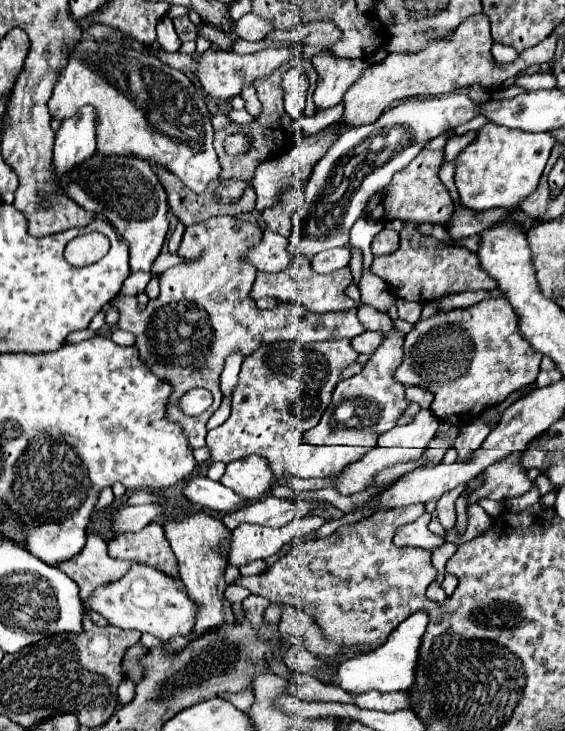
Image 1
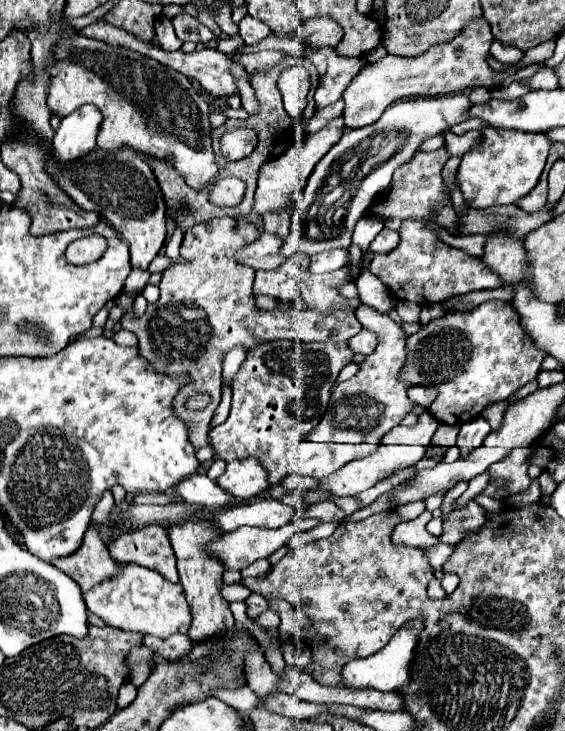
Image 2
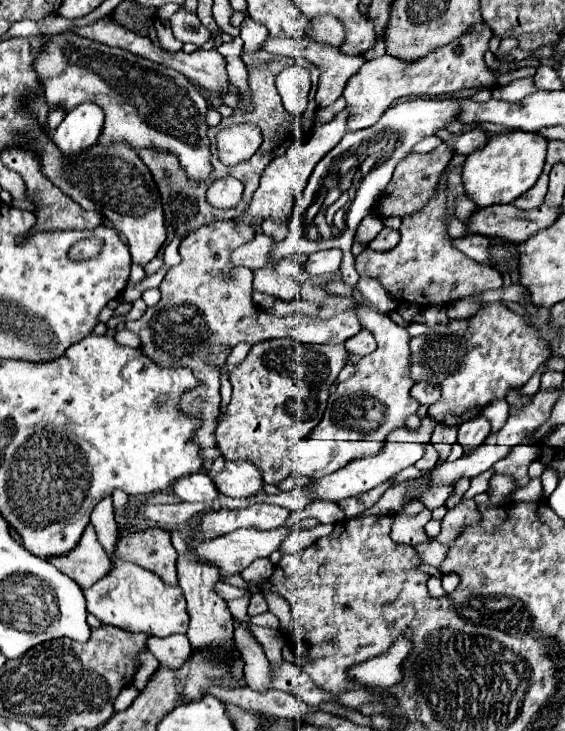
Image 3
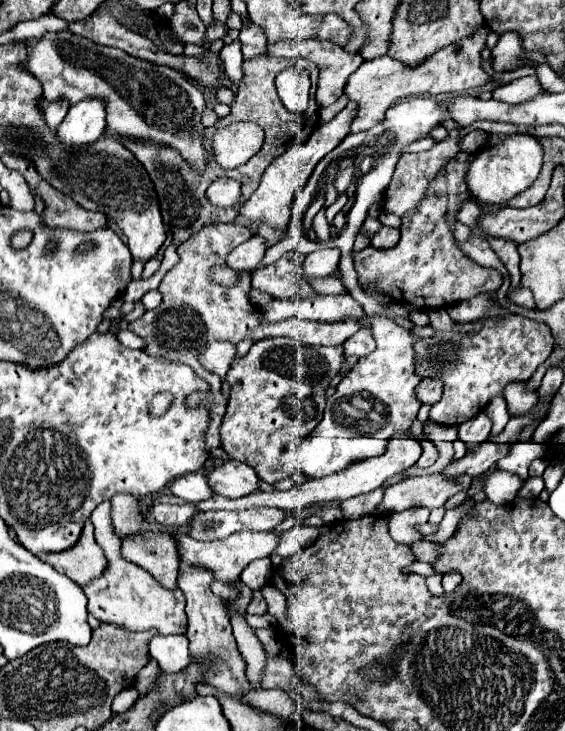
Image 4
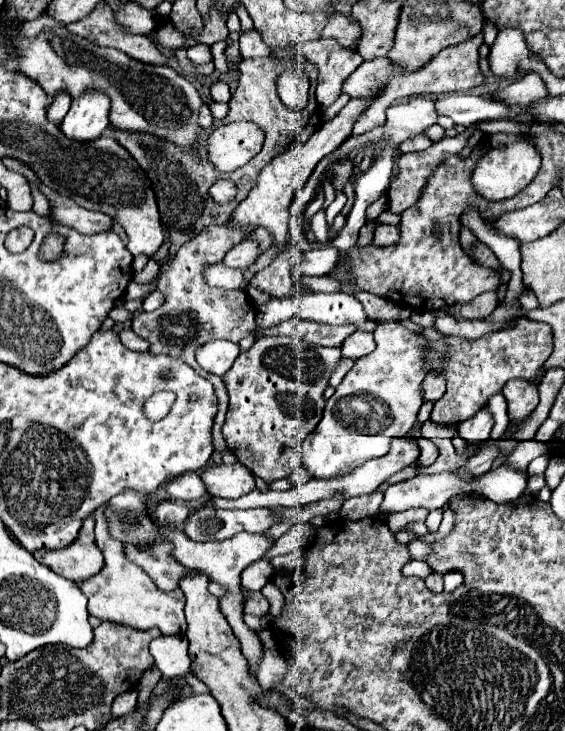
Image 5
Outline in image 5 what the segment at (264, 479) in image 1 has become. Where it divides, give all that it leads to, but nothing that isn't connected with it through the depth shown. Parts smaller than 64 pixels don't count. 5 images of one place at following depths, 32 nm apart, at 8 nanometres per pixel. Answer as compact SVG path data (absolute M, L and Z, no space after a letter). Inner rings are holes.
M218 464L200 474L208 492L220 498L240 498L256 488L256 476L244 464Z

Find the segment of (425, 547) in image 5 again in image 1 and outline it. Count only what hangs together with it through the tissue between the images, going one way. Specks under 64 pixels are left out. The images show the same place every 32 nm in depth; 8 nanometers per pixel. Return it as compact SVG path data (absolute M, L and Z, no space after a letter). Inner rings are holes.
M446 542L444 546L432 550L432 564L434 564L434 568L438 570L438 574L442 574L442 576L446 574L446 562L448 562L448 558L456 552L456 548L458 548L458 544Z

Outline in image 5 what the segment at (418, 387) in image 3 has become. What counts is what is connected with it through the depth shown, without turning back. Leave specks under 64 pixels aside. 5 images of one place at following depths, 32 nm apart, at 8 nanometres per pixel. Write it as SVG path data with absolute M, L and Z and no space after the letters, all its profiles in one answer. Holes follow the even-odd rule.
M430 374L424 378L424 384L422 384L422 396L426 402L438 402L442 398L446 390L446 380L444 376L438 376L438 374Z

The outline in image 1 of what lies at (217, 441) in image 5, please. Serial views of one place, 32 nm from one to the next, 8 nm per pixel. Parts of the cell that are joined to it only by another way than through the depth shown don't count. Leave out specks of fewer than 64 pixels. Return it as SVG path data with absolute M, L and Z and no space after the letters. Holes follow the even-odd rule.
M234 216L210 218L208 226L188 226L178 248L184 262L162 274L158 298L150 300L142 310L134 296L118 294L112 300L112 308L120 314L118 328L136 336L140 360L144 360L156 376L172 384L166 416L168 420L180 424L192 448L202 448L206 444L206 422L222 402L220 374L230 354L240 352L242 356L250 356L254 352L254 340L260 346L268 346L282 340L316 342L342 336L354 338L364 332L364 326L356 316L356 308L328 314L314 314L298 304L282 304L282 308L274 310L257 308L255 301L249 298L256 268L248 264L248 256L244 256L252 244L258 244L256 240L262 240L262 228ZM200 386L212 392L214 404L200 416L182 414L178 410L178 398Z

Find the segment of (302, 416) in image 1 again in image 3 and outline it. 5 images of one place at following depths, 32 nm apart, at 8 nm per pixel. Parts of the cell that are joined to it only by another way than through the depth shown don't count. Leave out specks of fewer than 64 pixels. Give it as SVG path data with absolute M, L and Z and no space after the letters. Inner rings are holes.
M290 338L266 340L254 344L246 360L230 374L232 382L232 402L228 406L226 418L216 426L216 448L224 460L252 460L264 474L266 484L278 484L292 474L288 452L290 436L294 434L294 444L304 440L310 430L322 420L328 402L330 384L336 382L340 370L346 366L350 354L344 344L302 344Z

